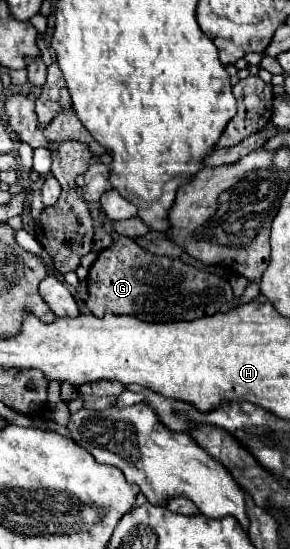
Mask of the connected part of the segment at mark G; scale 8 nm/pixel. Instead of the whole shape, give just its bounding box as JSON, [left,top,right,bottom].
[87,233,231,323]

